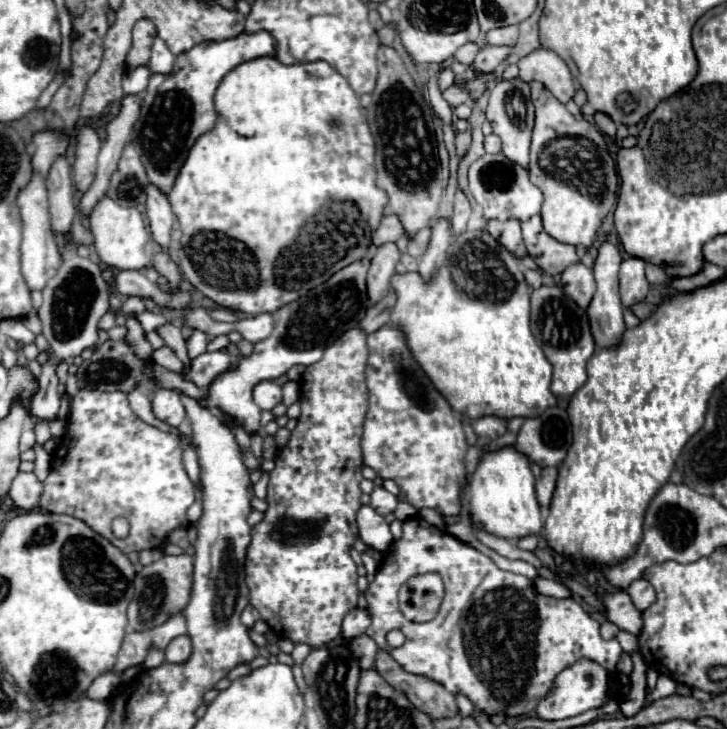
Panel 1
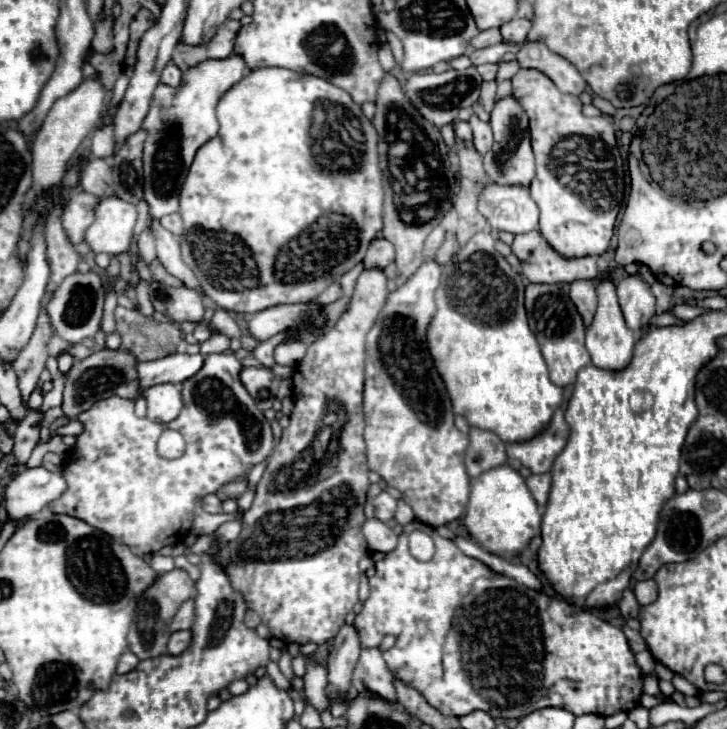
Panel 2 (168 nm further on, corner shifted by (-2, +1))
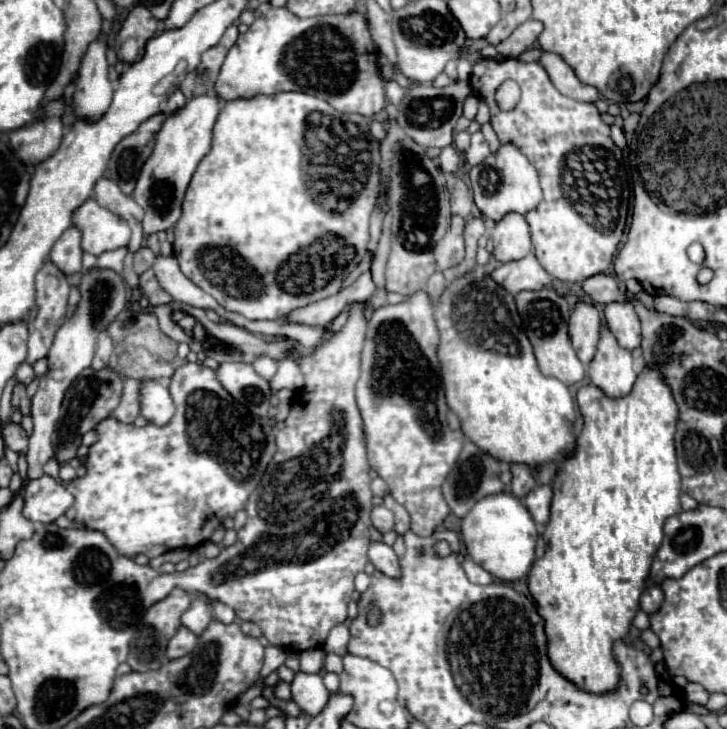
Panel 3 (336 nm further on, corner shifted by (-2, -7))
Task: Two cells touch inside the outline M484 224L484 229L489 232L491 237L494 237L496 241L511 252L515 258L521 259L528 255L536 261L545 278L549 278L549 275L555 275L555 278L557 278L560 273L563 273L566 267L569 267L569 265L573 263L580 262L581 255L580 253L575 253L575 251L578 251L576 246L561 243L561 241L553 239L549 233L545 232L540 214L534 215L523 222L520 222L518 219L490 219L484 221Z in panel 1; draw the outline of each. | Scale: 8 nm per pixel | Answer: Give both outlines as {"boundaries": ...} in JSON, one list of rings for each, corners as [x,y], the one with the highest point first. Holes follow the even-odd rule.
{"boundaries":[[[[540,214],[520,222],[520,227],[528,256],[537,262],[545,278],[549,275],[557,278],[566,267],[580,262],[581,255],[575,253],[578,251],[576,246],[561,243],[545,232]]],[[[518,219],[484,221],[484,229],[494,237],[501,246],[505,247],[517,259],[527,257],[528,247],[522,237],[520,221]]]]}

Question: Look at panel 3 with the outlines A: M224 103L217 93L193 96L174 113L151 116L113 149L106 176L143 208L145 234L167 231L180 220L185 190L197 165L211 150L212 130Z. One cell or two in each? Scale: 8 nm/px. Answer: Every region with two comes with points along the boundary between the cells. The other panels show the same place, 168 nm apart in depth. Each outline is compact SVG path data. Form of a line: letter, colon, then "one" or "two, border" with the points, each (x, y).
A: two, border (164, 112), (162, 123), (155, 134), (153, 148), (136, 177), (132, 195)

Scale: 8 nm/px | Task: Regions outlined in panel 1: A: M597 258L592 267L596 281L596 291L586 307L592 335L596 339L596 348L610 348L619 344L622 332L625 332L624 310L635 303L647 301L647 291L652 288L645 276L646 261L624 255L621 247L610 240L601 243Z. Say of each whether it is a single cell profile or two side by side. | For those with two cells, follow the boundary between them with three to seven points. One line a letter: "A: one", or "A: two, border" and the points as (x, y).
A: two, border (625, 255), (618, 270), (619, 298), (625, 308)

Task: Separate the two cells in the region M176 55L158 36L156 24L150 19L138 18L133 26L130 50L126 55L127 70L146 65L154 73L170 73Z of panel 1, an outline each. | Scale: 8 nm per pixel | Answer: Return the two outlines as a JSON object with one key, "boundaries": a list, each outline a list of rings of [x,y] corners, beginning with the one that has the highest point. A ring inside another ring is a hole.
{"boundaries":[[[[138,18],[132,29],[130,50],[126,55],[127,70],[135,69],[140,65],[148,66],[150,48],[156,37],[158,37],[156,24],[150,19]]],[[[161,36],[156,37],[150,48],[149,70],[154,73],[170,73],[176,55],[170,51]]]]}

